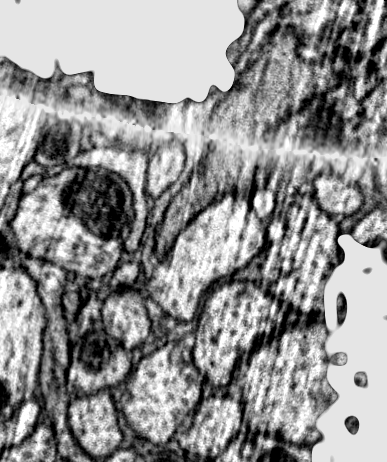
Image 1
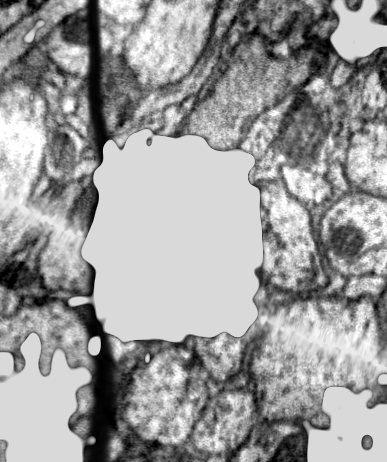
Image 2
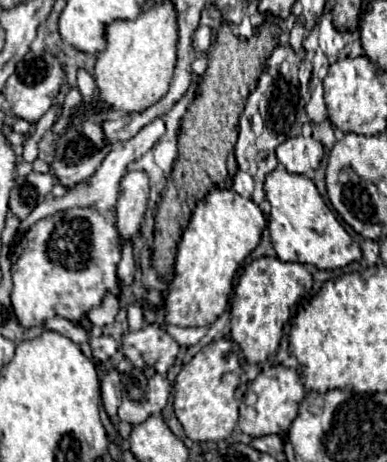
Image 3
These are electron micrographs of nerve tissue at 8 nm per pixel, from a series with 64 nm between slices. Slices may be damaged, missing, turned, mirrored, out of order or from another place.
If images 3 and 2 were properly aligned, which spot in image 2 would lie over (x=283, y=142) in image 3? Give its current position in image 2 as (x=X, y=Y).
(x=291, y=166)

